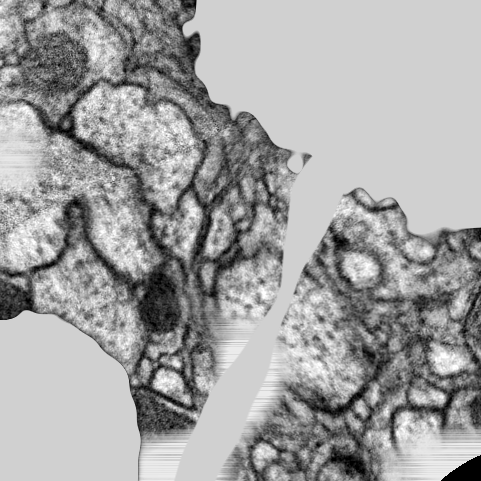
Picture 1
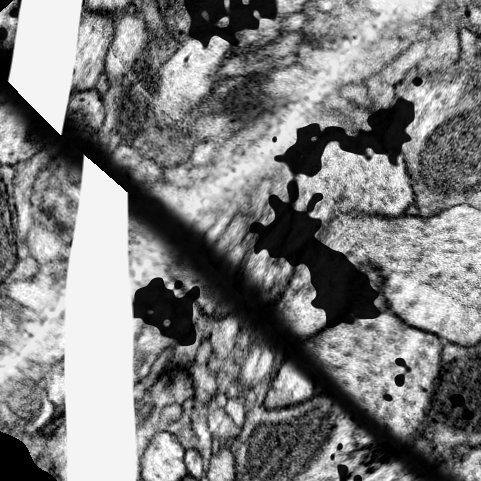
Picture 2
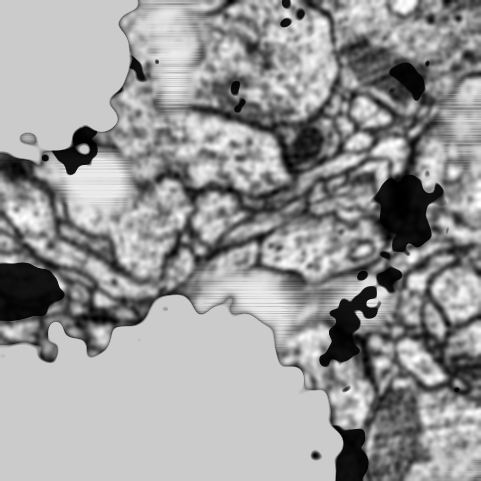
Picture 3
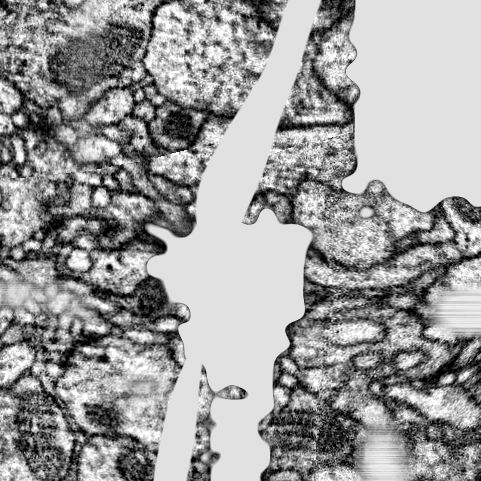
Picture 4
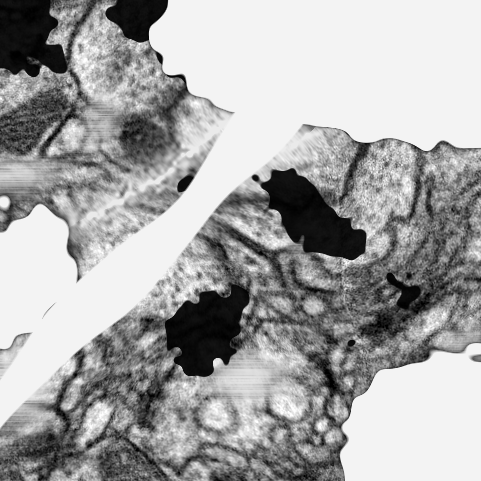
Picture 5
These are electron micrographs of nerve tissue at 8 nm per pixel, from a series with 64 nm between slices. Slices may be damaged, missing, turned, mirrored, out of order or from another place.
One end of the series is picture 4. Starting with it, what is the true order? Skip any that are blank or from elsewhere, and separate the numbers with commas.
4, 3, 5, 1, 2

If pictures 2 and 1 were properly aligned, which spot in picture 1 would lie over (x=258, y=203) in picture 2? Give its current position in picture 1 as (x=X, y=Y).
(x=223, y=183)

